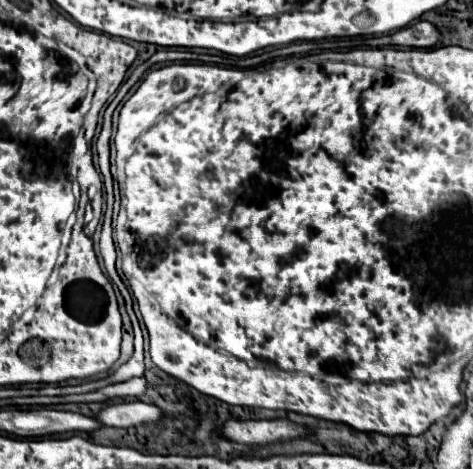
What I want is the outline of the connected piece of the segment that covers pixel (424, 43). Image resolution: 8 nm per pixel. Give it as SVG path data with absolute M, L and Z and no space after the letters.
M416 22L398 32L394 32L392 44L394 46L408 46L408 48L432 48L438 42L438 30L430 22Z

